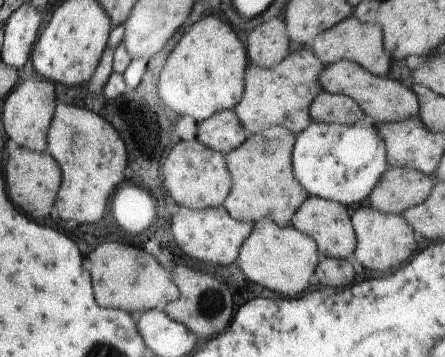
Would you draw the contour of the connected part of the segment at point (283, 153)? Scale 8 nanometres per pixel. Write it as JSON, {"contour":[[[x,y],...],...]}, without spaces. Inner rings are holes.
{"contour":[[[270,126],[261,134],[250,135],[247,140],[226,155],[226,165],[231,176],[231,190],[225,199],[225,210],[237,221],[253,221],[269,218],[281,228],[292,224],[296,210],[307,200],[308,192],[297,182],[292,168],[292,148],[296,134],[284,126]]]}

